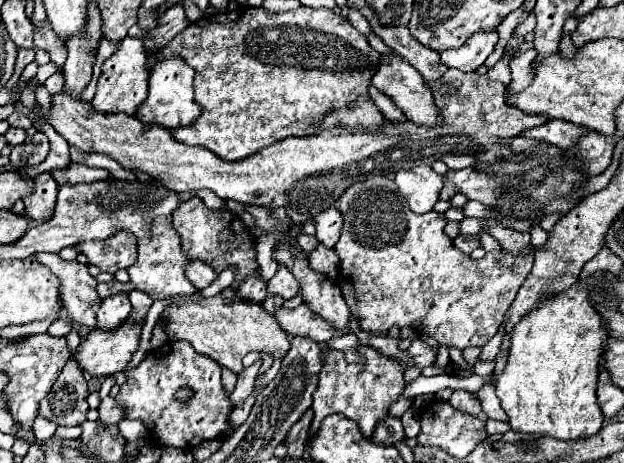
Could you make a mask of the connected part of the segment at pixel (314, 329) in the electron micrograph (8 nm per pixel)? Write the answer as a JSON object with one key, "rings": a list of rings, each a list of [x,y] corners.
{"rings":[[[300,305],[292,311],[286,311],[284,307],[280,307],[274,317],[280,323],[280,327],[284,331],[288,331],[288,335],[292,335],[292,337],[302,335],[316,343],[326,343],[328,339],[332,339],[340,333],[338,329],[332,329],[330,323],[324,321],[320,315],[308,311],[308,307],[304,307],[304,305]]]}

